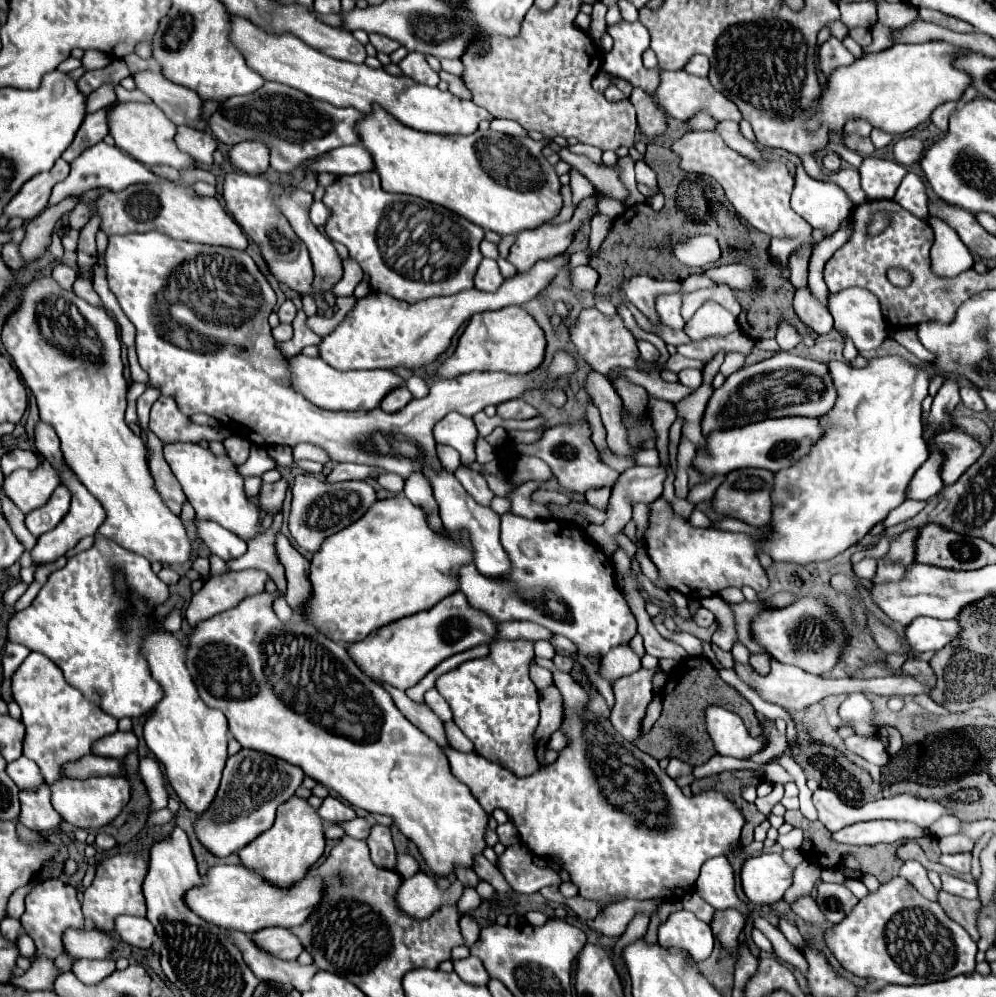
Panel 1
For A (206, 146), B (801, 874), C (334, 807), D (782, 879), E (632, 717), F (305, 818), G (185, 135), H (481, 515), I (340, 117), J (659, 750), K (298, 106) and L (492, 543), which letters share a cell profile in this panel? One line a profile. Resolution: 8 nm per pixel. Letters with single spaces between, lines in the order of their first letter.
A G
B
C
D
E
F
H L
I K
J

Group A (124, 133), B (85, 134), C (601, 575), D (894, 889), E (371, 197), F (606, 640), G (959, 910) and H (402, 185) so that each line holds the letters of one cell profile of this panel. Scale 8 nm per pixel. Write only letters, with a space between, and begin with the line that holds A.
A
B
C F
D
E
G
H

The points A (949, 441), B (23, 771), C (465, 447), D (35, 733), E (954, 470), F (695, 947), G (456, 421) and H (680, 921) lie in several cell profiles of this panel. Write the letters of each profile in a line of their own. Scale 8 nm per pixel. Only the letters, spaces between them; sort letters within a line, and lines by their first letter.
A E
B
C G
D
F H

